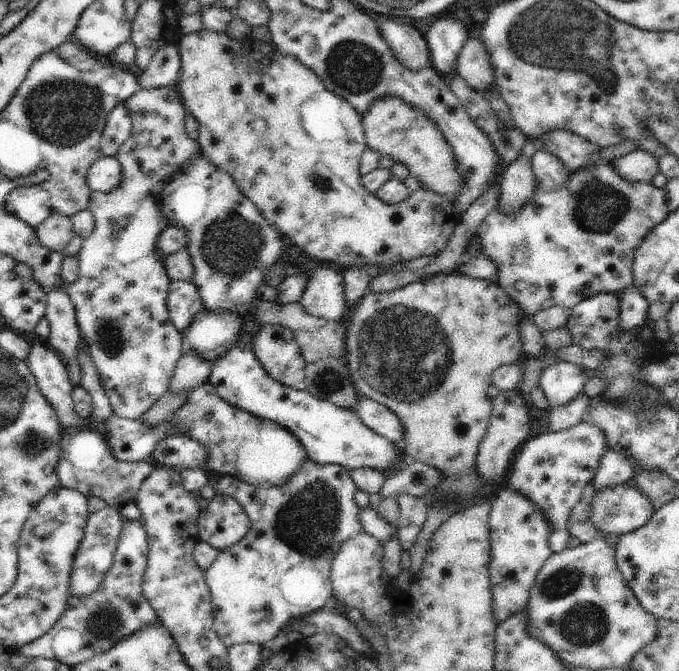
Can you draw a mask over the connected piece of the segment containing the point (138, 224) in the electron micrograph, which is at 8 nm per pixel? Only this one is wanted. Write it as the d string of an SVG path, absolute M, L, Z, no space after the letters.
M175 86L152 88L150 90L137 90L127 101L126 110L130 110L130 118L132 118L133 127L130 133L130 138L120 146L116 154L116 160L120 162L122 166L122 182L118 188L114 188L109 192L93 191L90 197L88 209L91 210L95 218L94 232L90 233L90 238L87 238L78 253L79 271L78 280L71 284L67 288L68 298L72 301L75 308L75 316L79 326L84 344L88 346L87 352L90 352L92 360L94 360L94 366L99 374L99 379L102 383L102 388L106 392L106 396L110 401L110 406L114 414L123 419L136 420L140 418L146 410L150 410L157 400L160 400L164 396L164 392L168 390L168 384L170 384L170 378L174 376L176 364L178 359L182 356L182 333L174 326L174 323L170 321L167 296L170 283L173 281L168 276L166 266L164 266L164 255L158 248L158 238L160 234L169 227L168 218L162 216L162 210L160 206L148 206L148 200L152 200L150 196L158 196L162 194L162 190L172 182L172 178L178 174L178 170L182 170L182 166L186 166L186 162L190 162L192 158L201 155L200 148L197 142L190 140L189 135L185 131L185 118L187 108L183 103L182 96L176 90Z

